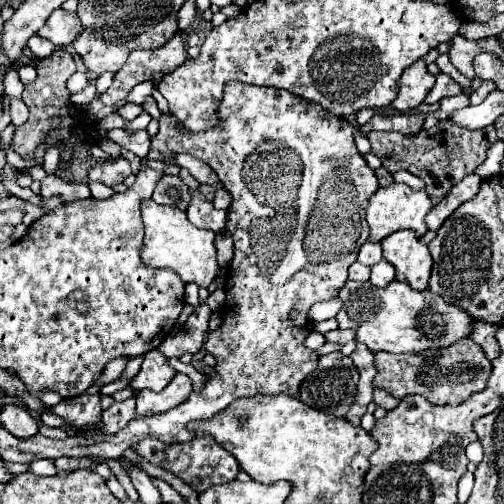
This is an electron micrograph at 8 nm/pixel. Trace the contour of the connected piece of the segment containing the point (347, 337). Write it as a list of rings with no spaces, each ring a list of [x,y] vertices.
[[[337,329],[337,331],[329,331],[325,337],[327,337],[327,341],[331,341],[331,343],[345,345],[347,341],[353,341],[353,339],[355,339],[355,331],[351,331],[351,329],[341,331],[341,329]]]

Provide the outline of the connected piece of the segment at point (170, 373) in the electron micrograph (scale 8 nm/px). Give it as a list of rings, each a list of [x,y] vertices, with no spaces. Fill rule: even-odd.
[[[153,349],[145,355],[145,361],[139,373],[131,379],[131,387],[135,391],[141,391],[141,389],[163,391],[173,377],[175,377],[175,369],[167,363],[167,357],[157,349]]]

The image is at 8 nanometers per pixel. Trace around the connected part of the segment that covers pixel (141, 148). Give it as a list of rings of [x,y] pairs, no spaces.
[[[111,129],[109,131],[109,139],[113,139],[117,145],[127,147],[129,151],[133,151],[137,157],[145,157],[151,149],[151,137],[149,133],[143,131],[123,131],[123,129]]]

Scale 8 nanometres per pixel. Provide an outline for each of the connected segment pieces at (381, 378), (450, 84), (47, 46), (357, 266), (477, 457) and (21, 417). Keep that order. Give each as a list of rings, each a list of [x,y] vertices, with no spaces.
[[[463,339],[463,343],[455,343],[449,351],[425,351],[419,355],[393,355],[393,353],[375,353],[375,363],[379,367],[377,377],[373,379],[373,387],[385,389],[397,399],[407,395],[423,395],[427,401],[435,405],[459,405],[469,395],[483,391],[487,385],[487,377],[491,373],[491,361],[483,355],[481,347]]]
[[[439,73],[439,75],[437,75],[437,83],[435,83],[435,87],[429,91],[425,103],[437,103],[437,101],[441,101],[443,97],[459,95],[459,93],[463,93],[463,87],[461,87],[459,83],[455,83],[449,75]]]
[[[33,35],[27,45],[29,45],[29,49],[33,51],[33,55],[35,55],[37,59],[45,59],[47,55],[51,55],[51,53],[55,51],[55,45],[53,45],[51,41],[39,37],[39,35]]]
[[[355,261],[355,263],[349,267],[349,279],[351,279],[351,281],[359,281],[359,283],[369,281],[369,267],[365,267],[363,263]]]
[[[479,442],[470,443],[466,449],[466,456],[471,463],[478,465],[483,458],[483,447]]]
[[[5,405],[1,411],[1,425],[15,437],[27,439],[39,433],[39,421],[21,405]]]

